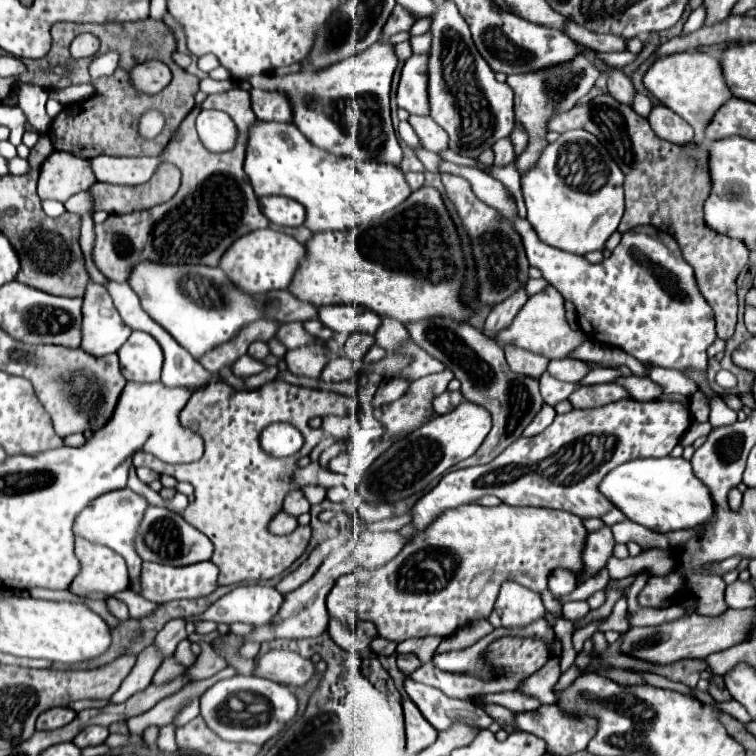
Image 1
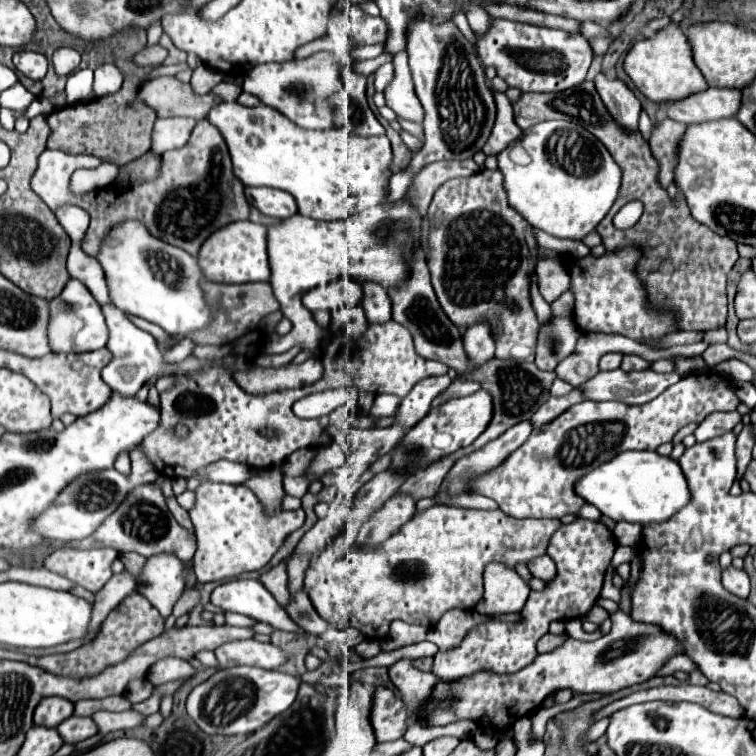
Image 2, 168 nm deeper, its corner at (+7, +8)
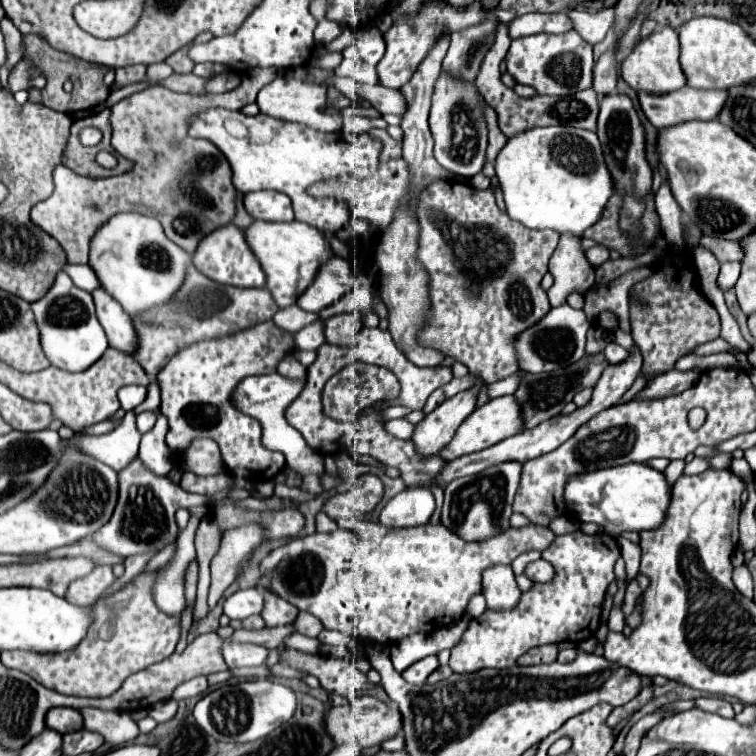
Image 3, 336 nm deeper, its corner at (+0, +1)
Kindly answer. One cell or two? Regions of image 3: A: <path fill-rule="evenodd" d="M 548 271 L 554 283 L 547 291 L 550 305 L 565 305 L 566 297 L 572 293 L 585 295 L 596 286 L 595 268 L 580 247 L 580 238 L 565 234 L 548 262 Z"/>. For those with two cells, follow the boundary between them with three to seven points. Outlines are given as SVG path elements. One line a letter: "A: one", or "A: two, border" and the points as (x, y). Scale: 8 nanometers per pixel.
A: one

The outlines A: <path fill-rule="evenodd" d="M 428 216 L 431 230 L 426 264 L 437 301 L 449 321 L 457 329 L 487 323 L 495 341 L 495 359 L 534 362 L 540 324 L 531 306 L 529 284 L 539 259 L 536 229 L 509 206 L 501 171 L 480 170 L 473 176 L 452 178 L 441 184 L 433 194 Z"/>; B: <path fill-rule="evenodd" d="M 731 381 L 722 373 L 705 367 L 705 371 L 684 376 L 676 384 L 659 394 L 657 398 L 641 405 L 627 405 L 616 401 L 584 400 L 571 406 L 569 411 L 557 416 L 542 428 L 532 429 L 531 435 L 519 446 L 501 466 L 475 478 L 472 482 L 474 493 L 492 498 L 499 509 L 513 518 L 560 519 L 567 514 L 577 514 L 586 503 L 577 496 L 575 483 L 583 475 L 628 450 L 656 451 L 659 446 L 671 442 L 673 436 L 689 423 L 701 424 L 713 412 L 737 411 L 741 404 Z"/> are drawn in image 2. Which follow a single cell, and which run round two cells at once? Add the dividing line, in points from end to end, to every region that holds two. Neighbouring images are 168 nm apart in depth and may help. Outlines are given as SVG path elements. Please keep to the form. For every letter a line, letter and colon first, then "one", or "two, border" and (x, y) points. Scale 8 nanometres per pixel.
A: one
B: one

